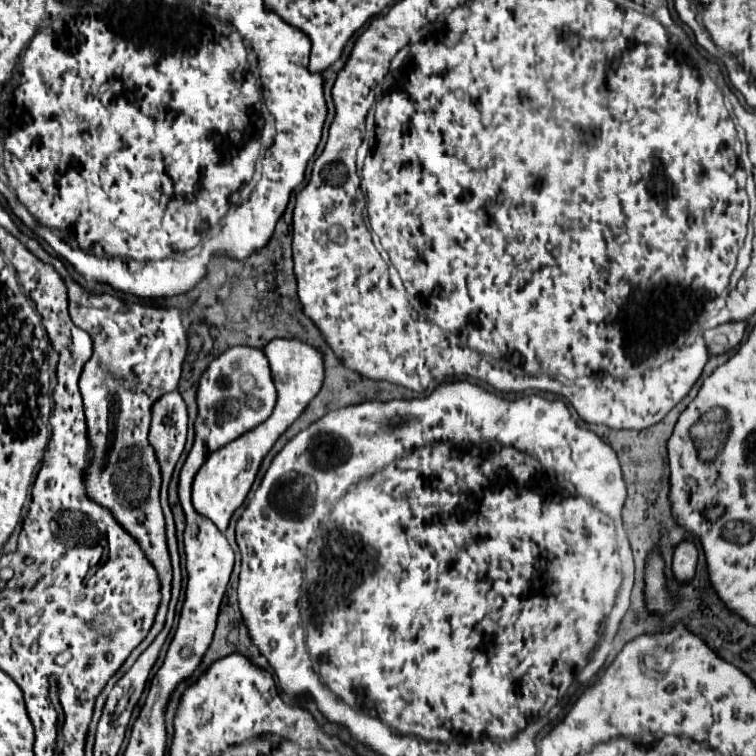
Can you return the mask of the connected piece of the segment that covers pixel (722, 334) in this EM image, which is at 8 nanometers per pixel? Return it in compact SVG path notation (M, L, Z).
M738 321L738 323L726 323L726 325L718 325L714 329L704 331L704 343L710 355L722 355L738 347L744 335L744 327L746 323Z

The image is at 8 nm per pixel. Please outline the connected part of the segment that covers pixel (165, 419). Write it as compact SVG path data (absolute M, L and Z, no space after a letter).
M172 391L162 395L162 399L154 403L150 421L150 441L154 453L158 455L158 465L162 467L160 495L166 495L174 465L182 455L186 443L186 427L188 427L188 415L180 393Z

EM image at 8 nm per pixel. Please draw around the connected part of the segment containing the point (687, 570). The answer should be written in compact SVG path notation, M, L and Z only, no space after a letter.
M694 543L678 545L678 549L674 551L674 557L672 557L672 573L678 583L692 581L694 569L696 569L696 559L698 559L698 551L696 551Z

